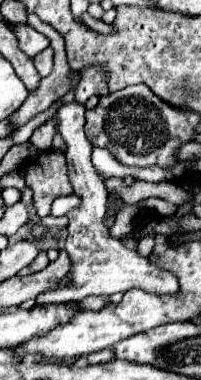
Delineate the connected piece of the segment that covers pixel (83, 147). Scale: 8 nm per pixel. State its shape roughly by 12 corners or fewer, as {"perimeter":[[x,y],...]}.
{"perimeter":[[58,108],[74,192],[72,272],[38,304],[142,288],[176,294],[172,272],[110,234],[108,190],[84,134],[86,108]]}

